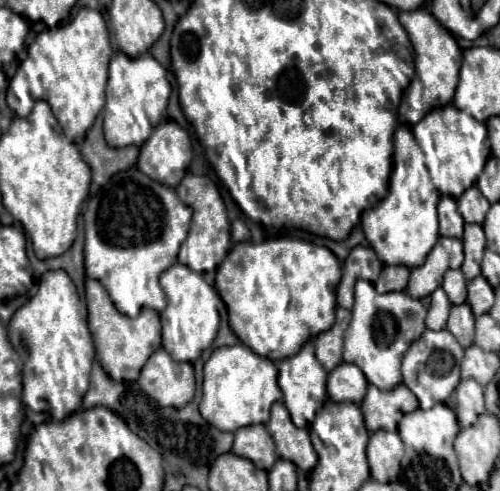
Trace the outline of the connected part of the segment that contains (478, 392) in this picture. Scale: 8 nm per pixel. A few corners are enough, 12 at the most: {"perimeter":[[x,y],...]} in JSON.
{"perimeter":[[464,379],[454,391],[460,427],[484,413],[484,387]]}

